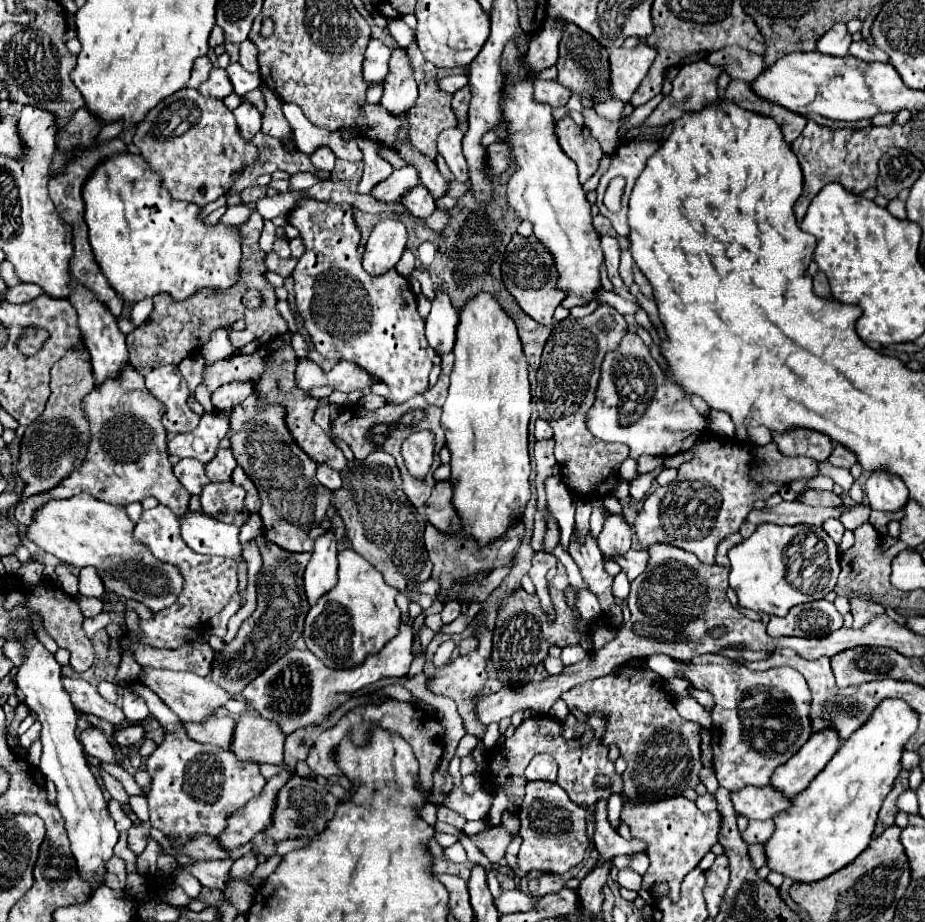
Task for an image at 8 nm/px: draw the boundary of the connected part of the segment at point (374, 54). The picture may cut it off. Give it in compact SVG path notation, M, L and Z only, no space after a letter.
M370 39L366 55L364 55L364 65L362 65L362 75L364 75L364 81L368 83L368 87L380 85L386 81L386 77L390 73L390 67L388 67L390 53L392 51L382 41Z

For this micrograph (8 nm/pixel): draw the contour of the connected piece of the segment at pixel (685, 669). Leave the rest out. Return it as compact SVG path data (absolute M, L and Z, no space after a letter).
M652 655L648 657L648 667L664 679L674 675L684 675L696 689L706 689L714 695L714 711L712 711L712 751L714 751L714 773L720 787L728 791L740 791L748 785L768 785L776 767L786 763L812 735L810 725L810 689L806 679L792 667L768 669L762 673L750 671L736 659L728 659L724 655L700 655L690 661L674 661L668 655Z

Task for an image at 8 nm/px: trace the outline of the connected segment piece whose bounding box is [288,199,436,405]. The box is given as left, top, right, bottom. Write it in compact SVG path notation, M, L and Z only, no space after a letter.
M312 199L300 201L288 215L288 223L300 231L300 237L306 245L306 253L300 257L294 269L294 291L296 291L296 309L304 319L304 327L314 343L314 349L332 361L352 361L362 367L366 373L386 383L390 389L388 403L402 403L410 397L422 395L428 391L428 375L432 371L432 359L436 357L424 337L424 319L418 315L416 295L410 287L410 281L398 275L394 269L382 277L372 277L362 267L362 255L356 249L361 235L352 219L350 205L320 203Z

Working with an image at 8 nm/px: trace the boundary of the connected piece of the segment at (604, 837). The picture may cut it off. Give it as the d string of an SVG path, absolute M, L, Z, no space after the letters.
M601 799L596 806L596 833L594 833L594 845L600 853L600 861L612 859L616 855L624 853L636 853L646 849L646 841L638 839L624 839L620 837L614 827L608 823L607 801Z

